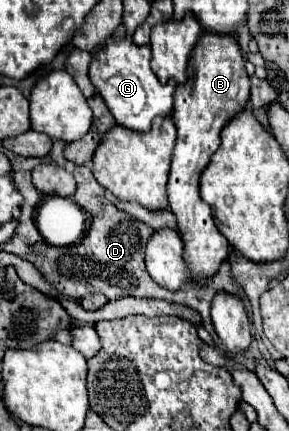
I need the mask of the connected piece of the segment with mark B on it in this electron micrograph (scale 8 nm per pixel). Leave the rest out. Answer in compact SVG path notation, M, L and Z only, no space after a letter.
M203 32L191 54L187 68L189 80L175 90L173 124L177 128L177 144L173 150L171 172L169 172L169 208L177 218L181 240L185 246L185 262L191 276L197 280L209 280L227 258L229 242L221 236L213 222L211 208L199 194L201 172L207 168L211 156L219 148L219 134L223 126L235 118L249 100L249 76L243 66L243 54L233 36L219 36Z

